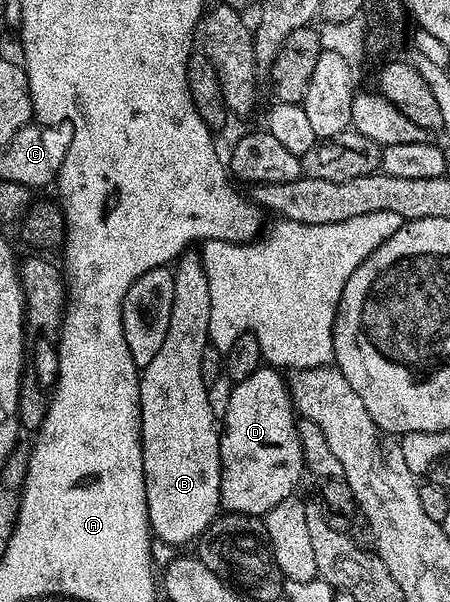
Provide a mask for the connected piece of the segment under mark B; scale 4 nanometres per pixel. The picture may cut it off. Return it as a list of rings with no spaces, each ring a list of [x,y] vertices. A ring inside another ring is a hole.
[[[187,251],[174,262],[173,307],[167,320],[165,335],[160,337],[157,355],[142,366],[139,378],[140,441],[143,443],[145,499],[151,532],[160,541],[181,547],[203,536],[203,532],[220,516],[221,451],[220,422],[209,407],[209,383],[201,375],[201,355],[209,344],[209,279],[205,275],[203,258],[198,252]]]

